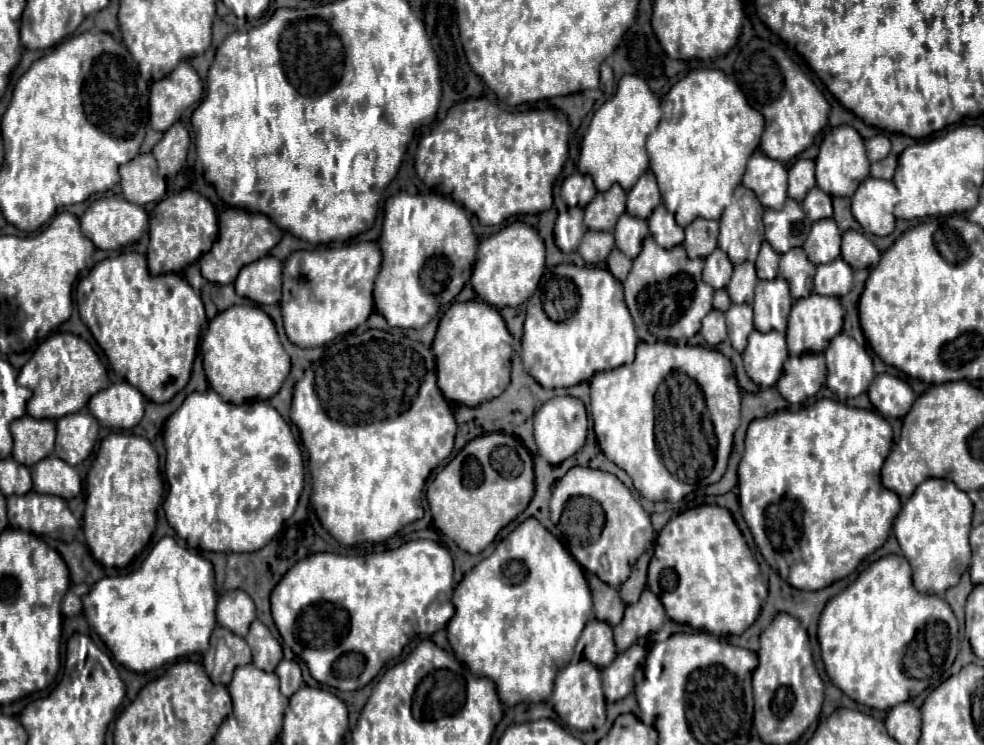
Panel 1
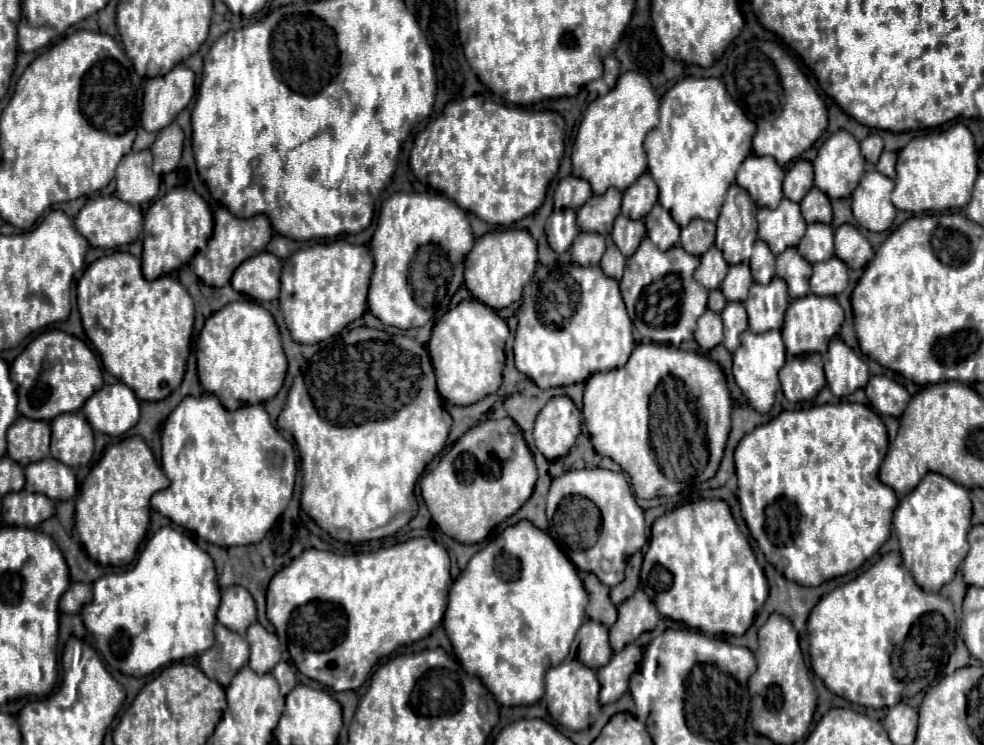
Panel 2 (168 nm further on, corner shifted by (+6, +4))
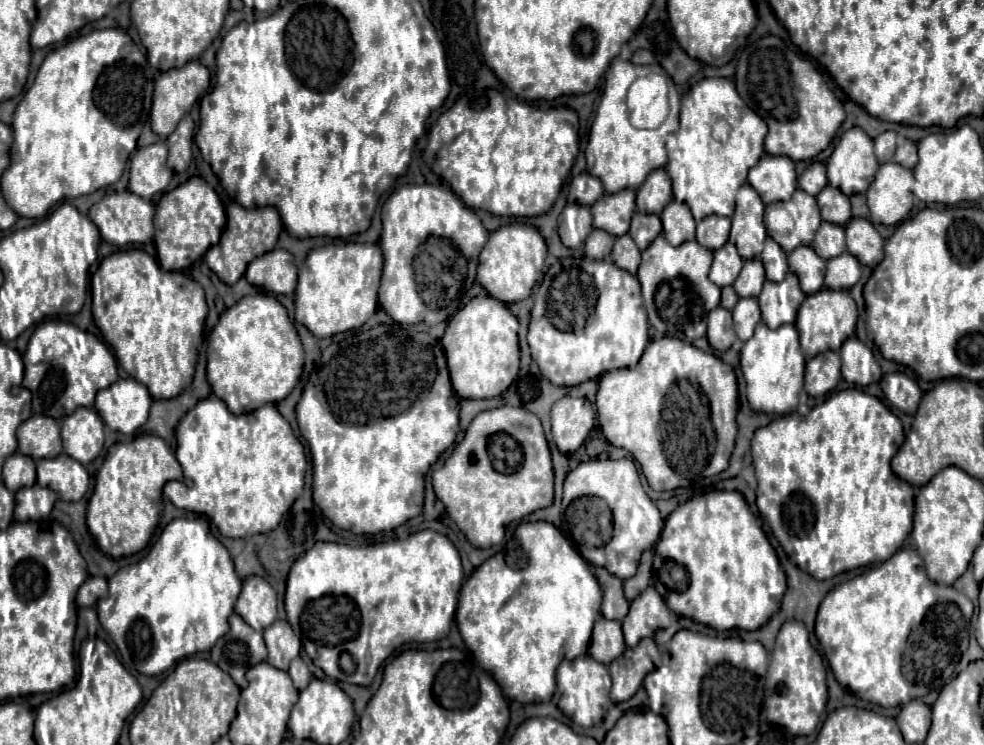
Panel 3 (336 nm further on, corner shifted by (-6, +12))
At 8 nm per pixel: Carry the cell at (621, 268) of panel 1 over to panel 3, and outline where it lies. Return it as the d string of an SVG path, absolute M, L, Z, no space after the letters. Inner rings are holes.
M621 235L615 239L611 259L619 269L625 269L629 273L637 273L637 267L641 263L641 251L635 247L635 241L629 235Z

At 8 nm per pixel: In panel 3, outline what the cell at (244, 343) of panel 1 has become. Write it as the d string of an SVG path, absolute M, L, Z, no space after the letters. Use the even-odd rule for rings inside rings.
M247 295L227 309L213 327L207 345L207 381L215 397L223 399L231 413L251 413L267 403L283 401L299 383L303 371L303 345L287 315L287 309L271 295Z

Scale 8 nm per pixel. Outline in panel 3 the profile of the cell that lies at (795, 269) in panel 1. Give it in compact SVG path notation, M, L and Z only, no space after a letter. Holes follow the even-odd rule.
M807 245L807 247L797 247L791 255L789 255L789 267L795 275L799 275L803 293L811 295L815 291L821 291L823 287L823 271L825 271L825 261L819 259L819 255L815 255L815 251Z

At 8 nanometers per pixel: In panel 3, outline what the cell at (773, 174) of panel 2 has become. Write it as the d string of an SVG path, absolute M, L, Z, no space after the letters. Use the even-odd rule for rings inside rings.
M763 155L763 159L749 171L749 185L759 193L765 205L787 201L797 189L795 165L787 157Z

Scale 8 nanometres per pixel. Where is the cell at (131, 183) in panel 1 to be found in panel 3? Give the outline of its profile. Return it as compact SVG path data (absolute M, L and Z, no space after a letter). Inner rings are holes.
M165 141L141 147L131 159L129 191L149 201L155 193L163 191L169 185L171 175L173 171L167 167Z

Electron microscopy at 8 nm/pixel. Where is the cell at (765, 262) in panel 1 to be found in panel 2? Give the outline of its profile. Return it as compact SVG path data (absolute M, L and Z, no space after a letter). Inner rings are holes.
M755 241L751 255L751 273L757 283L767 285L775 275L775 255L767 247L765 241Z

